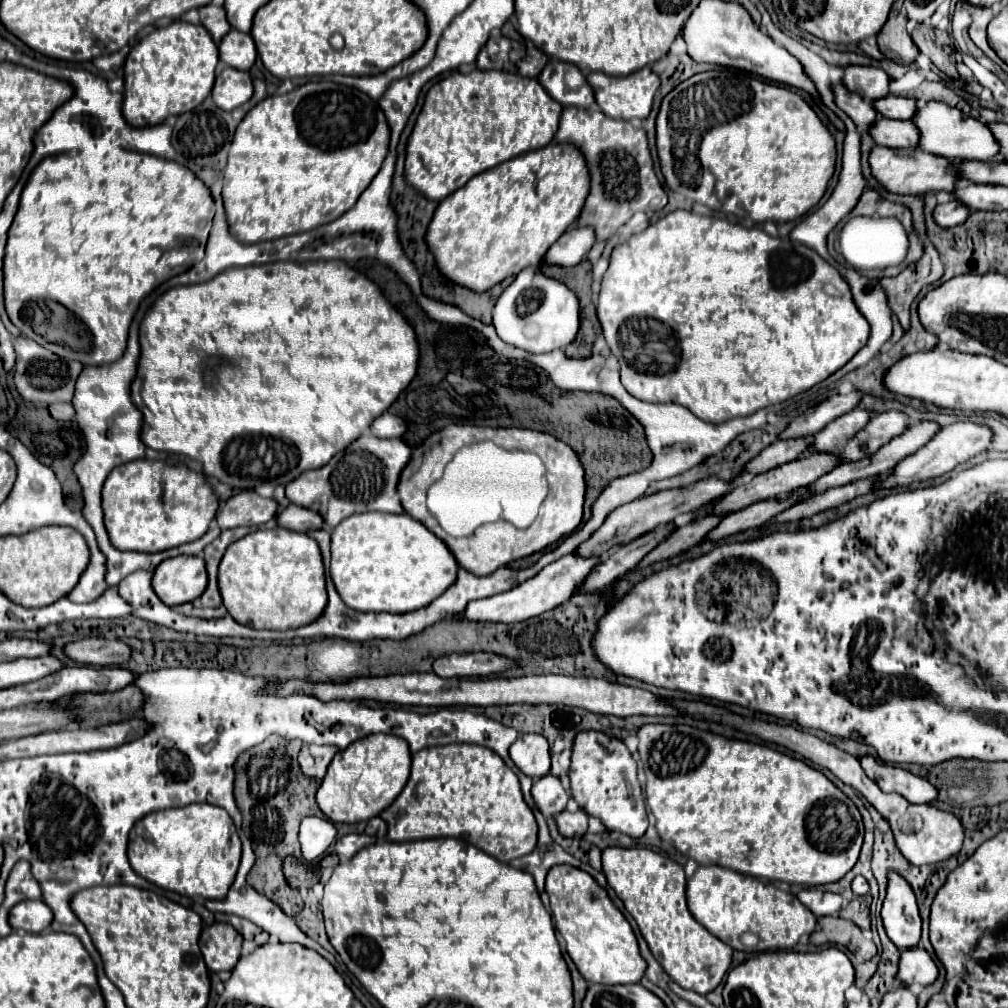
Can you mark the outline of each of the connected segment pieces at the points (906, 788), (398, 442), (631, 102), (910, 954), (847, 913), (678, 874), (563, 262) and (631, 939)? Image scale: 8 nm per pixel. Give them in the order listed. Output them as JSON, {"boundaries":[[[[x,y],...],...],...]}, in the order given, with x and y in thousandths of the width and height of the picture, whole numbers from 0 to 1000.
{"boundaries":[[[[856,751],[852,753],[860,771],[868,775],[876,787],[892,787],[904,797],[914,797],[914,799],[924,799],[926,793],[932,791],[930,783],[920,775],[904,765],[898,765],[894,761],[884,761],[876,759],[876,755],[870,755],[866,751]]],[[[368,430],[350,438],[340,449],[334,449],[324,461],[299,469],[293,477],[285,481],[285,495],[293,501],[313,505],[324,517],[324,523],[334,523],[340,515],[362,509],[362,507],[382,507],[382,509],[402,509],[398,495],[394,491],[396,471],[408,455],[408,443],[400,436],[376,436]]],[[[634,68],[622,76],[606,76],[606,74],[600,74],[600,72],[584,72],[582,74],[582,80],[586,82],[588,90],[590,90],[590,98],[592,98],[592,104],[596,106],[596,110],[602,114],[602,116],[608,116],[608,118],[618,118],[618,120],[624,120],[624,118],[642,118],[644,112],[646,112],[646,106],[648,106],[648,96],[650,96],[650,90],[656,86],[656,78],[644,68]]],[[[916,938],[902,939],[894,945],[892,953],[892,973],[906,979],[920,979],[930,971],[930,957]]],[[[850,890],[850,892],[846,892],[840,900],[834,902],[832,908],[834,908],[836,912],[846,914],[846,916],[852,918],[856,924],[862,924],[862,922],[864,922],[864,910],[860,890]]],[[[602,840],[598,842],[598,866],[604,880],[618,894],[624,908],[634,918],[650,951],[678,981],[693,987],[707,983],[725,959],[727,941],[693,918],[682,902],[682,870],[678,858],[638,840]]],[[[586,225],[566,227],[559,231],[559,235],[551,239],[551,243],[547,243],[539,259],[547,263],[555,263],[555,265],[568,265],[582,255],[586,245],[590,243],[590,237],[592,237],[590,227]]],[[[551,858],[543,866],[541,884],[547,890],[547,904],[563,945],[582,975],[626,977],[636,973],[642,953],[636,949],[632,930],[602,884],[584,866],[566,858]]]]}

